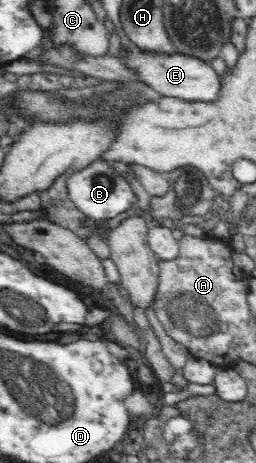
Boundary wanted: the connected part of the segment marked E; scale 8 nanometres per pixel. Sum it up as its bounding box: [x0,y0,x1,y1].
[117,45,221,103]

